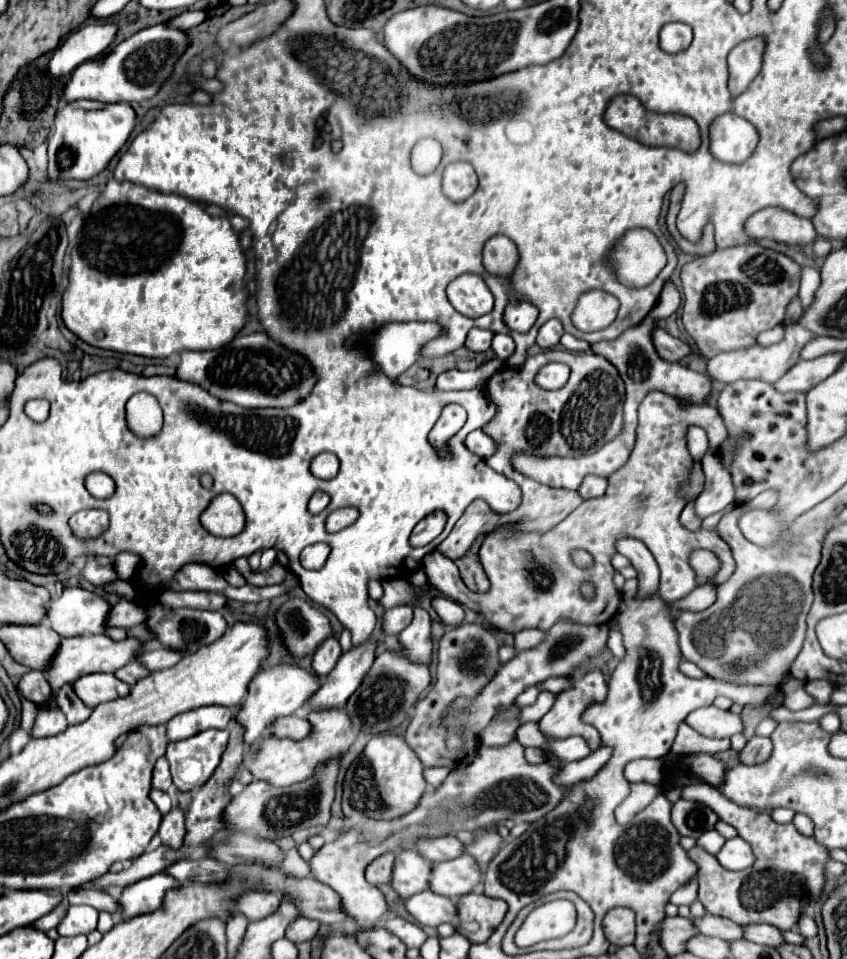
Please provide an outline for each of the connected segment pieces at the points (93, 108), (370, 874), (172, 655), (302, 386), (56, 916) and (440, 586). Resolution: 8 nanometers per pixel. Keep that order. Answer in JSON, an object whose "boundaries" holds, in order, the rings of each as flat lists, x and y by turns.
{"boundaries":[[[80,100,67,104,58,113,54,135,48,139,48,179,92,179,126,143,134,125,136,113,128,103,104,104]],[[386,853,382,857,378,857,376,861,372,861,366,869,366,879,370,885,382,885,382,883,390,883,392,879,392,867,394,867,394,855]],[[152,647,150,651,142,651,142,655,138,655,136,661,142,663,150,673,154,673,154,671,176,665,182,659,182,655,184,653,178,653,178,651,172,651,166,647]],[[262,331,250,333,250,335,238,335,232,343,224,345,222,349,184,351,182,363,178,367,178,379,200,385,220,401,230,401,250,409,252,407,292,407,294,403,300,403,302,399,306,399,310,389,314,389,314,383,318,381,314,369,306,363,304,355,298,355,296,351,282,347,282,343,274,343,274,339,270,339]],[[62,899,62,907,56,907,54,911,50,911,50,915,44,915,42,919,34,921,32,925,36,925,42,931,50,931,52,927,56,927,62,921,62,915,66,913,66,907,70,907,70,903,66,903,66,899]],[[434,551,424,559,424,571,428,575,430,587,448,599,454,599,454,595,458,595,458,587,462,587,462,593,468,589,460,577,456,563,440,551]]]}

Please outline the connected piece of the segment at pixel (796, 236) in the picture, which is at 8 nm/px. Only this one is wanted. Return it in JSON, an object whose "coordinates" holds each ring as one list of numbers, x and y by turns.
{"coordinates":[[772,207,754,213,746,223,746,231,754,239,772,239,786,245,808,245,816,239,814,225,808,219]]}

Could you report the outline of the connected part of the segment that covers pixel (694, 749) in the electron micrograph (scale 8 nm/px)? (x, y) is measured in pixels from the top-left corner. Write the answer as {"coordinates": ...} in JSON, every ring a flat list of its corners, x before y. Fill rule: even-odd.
{"coordinates":[[682,723,678,729,678,735,674,739,672,751,682,753,682,755,692,755,692,753,706,753,706,755,716,755,720,751,730,749,730,739,710,739,702,737,698,731,690,729,688,723]]}

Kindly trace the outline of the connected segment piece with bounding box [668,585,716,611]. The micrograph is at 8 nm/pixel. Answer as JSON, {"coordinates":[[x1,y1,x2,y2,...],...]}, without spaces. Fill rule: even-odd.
{"coordinates":[[704,585,704,587,696,587,690,595,686,595,684,599,680,601,672,601,668,603,670,609,674,611,682,611,682,609,690,609,690,611,700,611,700,609,706,609,714,603,716,599,716,593,714,593,714,587,710,585]]}

